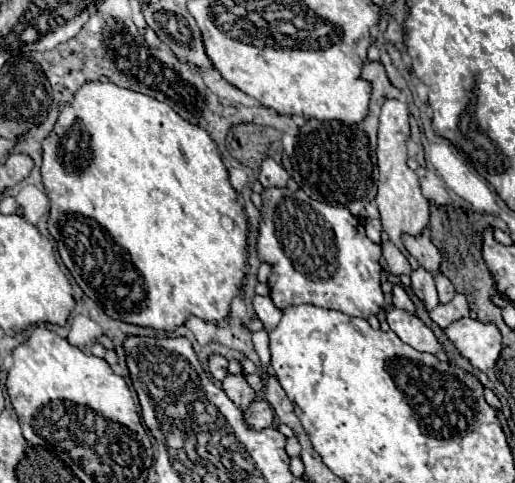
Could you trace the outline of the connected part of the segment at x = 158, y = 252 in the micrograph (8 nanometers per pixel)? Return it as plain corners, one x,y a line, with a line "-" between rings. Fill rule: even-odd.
88,81
76,95
74,101
64,105
60,117
52,129
52,133
42,143
42,181
46,193
50,197
50,217
48,217
48,231
58,243
60,257
80,289
98,303
106,315
112,319
132,323
138,327
152,327
156,331
174,331
176,327
184,325
188,317
198,317
202,321
220,323
230,315
232,299
242,291
244,283
244,263
248,259
248,219
244,215
244,207
238,201
236,189
230,185
228,171
222,163
222,157
216,149
212,137
198,125
184,121
170,105
156,101
154,97
122,89
114,83
92,83

